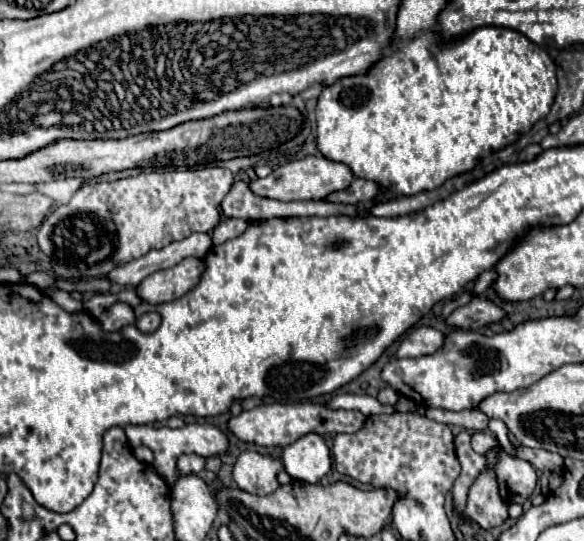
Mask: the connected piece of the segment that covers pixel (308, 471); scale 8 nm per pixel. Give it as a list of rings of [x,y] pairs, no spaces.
[[[311,432],[285,446],[283,464],[291,478],[317,484],[331,470],[331,454],[325,440]]]

